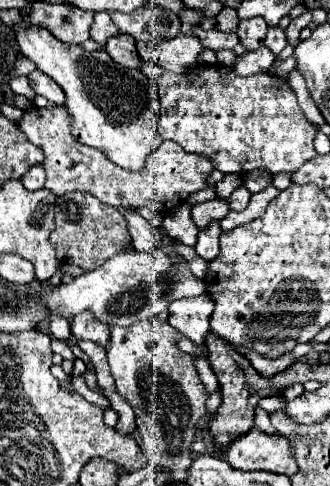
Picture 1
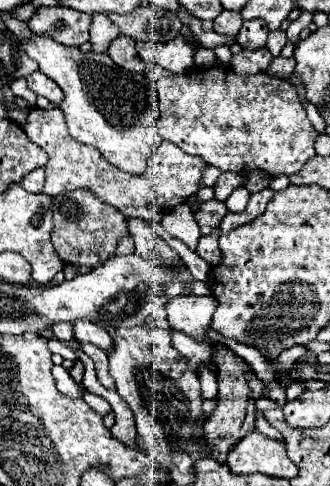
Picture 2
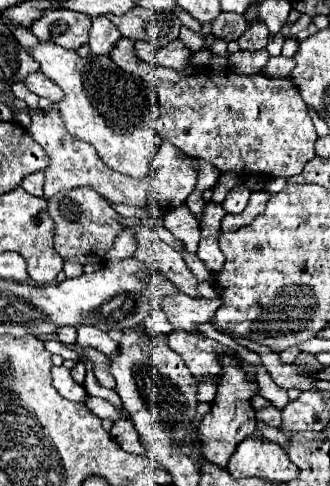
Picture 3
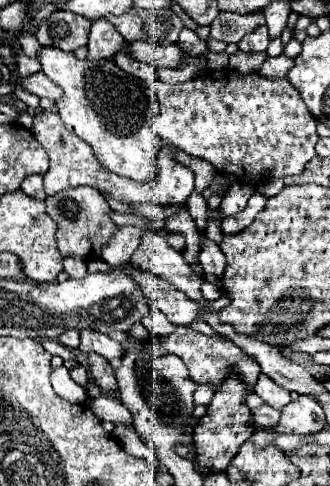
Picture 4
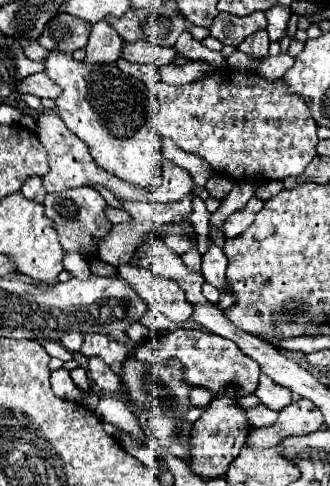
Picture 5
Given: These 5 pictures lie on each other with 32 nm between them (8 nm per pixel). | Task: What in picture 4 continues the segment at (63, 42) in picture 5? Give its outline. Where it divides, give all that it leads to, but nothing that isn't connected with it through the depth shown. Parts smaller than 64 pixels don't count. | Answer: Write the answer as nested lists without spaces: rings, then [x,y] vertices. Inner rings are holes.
[[[54,12],[36,28],[36,38],[40,44],[52,44],[62,50],[76,50],[88,44],[90,20],[76,16],[74,12]]]

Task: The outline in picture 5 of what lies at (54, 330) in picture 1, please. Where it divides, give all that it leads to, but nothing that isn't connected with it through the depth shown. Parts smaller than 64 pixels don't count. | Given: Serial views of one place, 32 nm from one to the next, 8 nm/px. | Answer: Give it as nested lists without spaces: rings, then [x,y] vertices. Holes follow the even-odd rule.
[[[66,332],[62,338],[60,338],[60,344],[70,350],[70,352],[78,352],[80,346],[82,346],[82,334],[80,332]]]

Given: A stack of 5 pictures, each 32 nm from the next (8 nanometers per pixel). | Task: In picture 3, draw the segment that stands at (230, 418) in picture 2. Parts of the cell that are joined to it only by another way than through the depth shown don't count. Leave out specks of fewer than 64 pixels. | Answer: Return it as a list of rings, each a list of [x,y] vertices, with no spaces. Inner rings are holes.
[[[224,364],[224,372],[220,374],[218,392],[214,398],[214,406],[210,414],[204,416],[200,424],[200,442],[202,442],[202,456],[218,466],[226,466],[228,458],[236,450],[236,446],[256,430],[256,410],[252,408],[252,396],[258,394],[258,382],[248,380],[244,376],[242,368],[236,368],[236,364]]]

